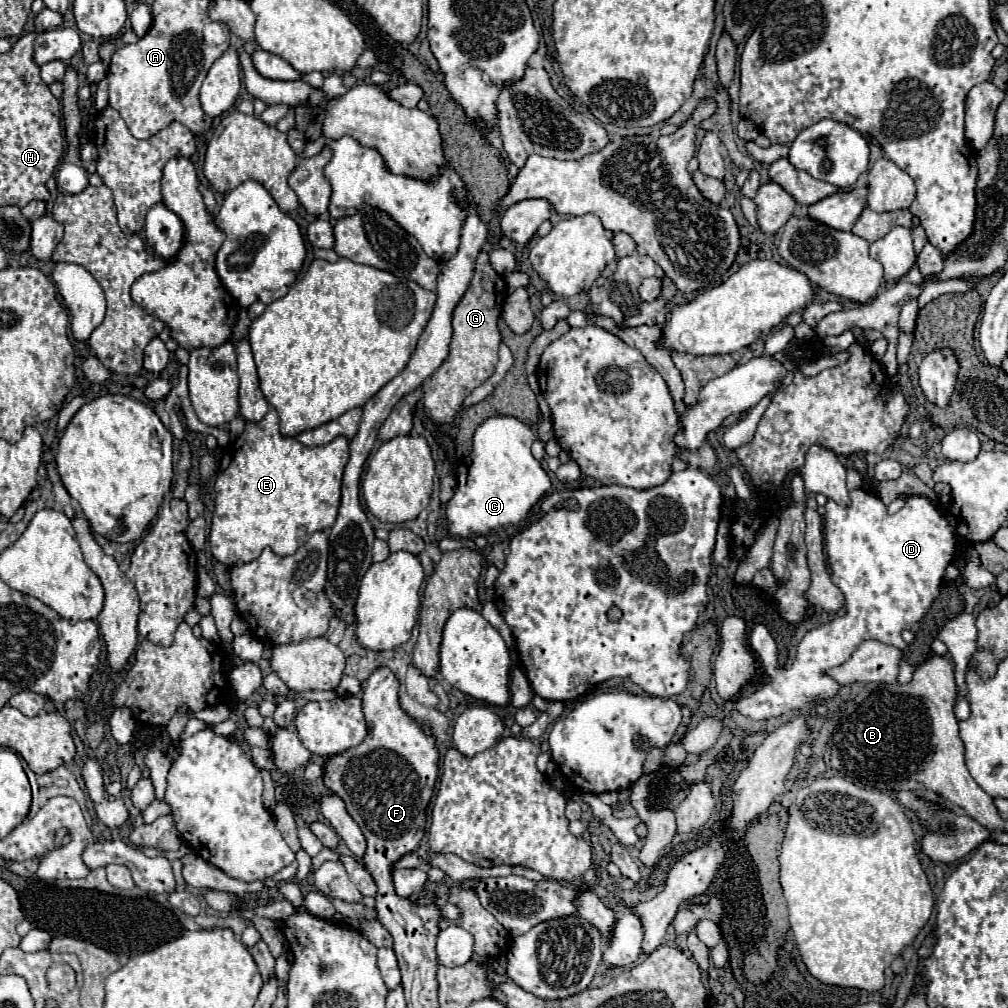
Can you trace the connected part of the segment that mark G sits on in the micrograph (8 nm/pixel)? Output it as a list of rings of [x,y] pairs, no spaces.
[[[479,253],[475,261],[475,275],[463,295],[463,299],[453,309],[453,335],[449,345],[449,355],[443,365],[431,375],[423,395],[424,411],[435,423],[453,423],[463,399],[487,381],[497,365],[497,349],[501,335],[497,329],[497,319],[501,315],[501,305],[505,303],[507,289],[501,275],[497,275],[489,263],[487,253]]]

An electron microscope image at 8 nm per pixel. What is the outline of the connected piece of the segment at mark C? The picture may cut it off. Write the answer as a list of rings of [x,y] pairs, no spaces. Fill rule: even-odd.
[[[497,415],[481,423],[473,437],[473,453],[464,458],[467,473],[457,473],[457,487],[447,503],[451,535],[473,537],[497,527],[521,523],[531,507],[551,489],[551,479],[531,455],[535,433],[515,417]]]

